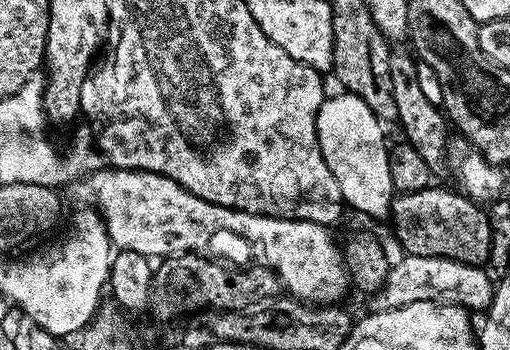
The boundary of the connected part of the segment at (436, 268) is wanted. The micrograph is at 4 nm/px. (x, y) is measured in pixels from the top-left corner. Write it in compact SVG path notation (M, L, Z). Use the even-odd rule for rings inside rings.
M404 254L401 257L397 264L395 261L389 267L388 280L380 287L380 291L375 293L377 309L401 308L410 306L410 302L434 300L437 304L459 304L465 310L483 313L492 305L494 280L491 280L493 277L483 267L437 256Z

